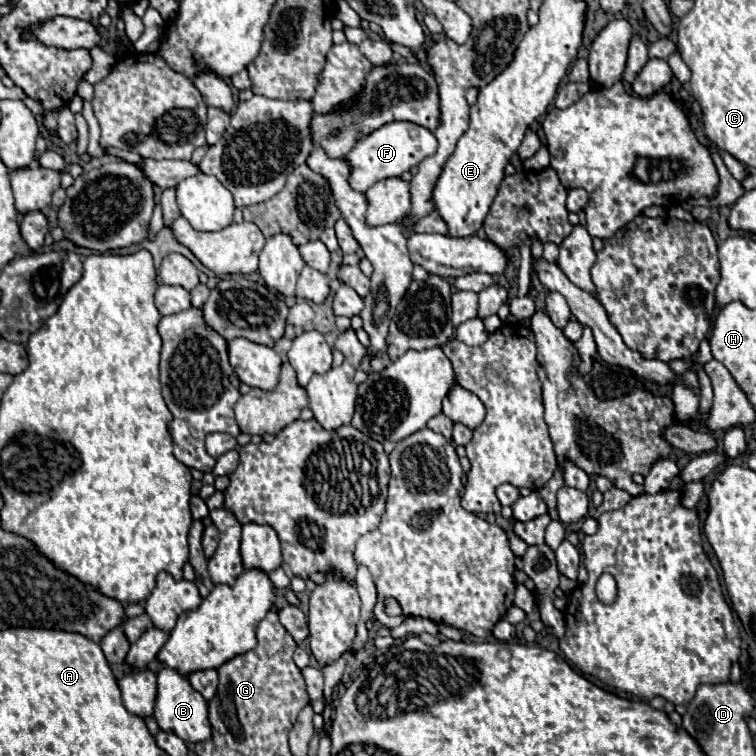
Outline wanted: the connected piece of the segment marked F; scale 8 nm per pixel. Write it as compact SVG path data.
M389 122L381 126L379 130L365 136L347 156L345 162L349 164L349 186L357 192L367 192L375 182L401 176L411 166L417 166L423 158L435 154L437 150L437 138L423 126L417 126L413 122Z

